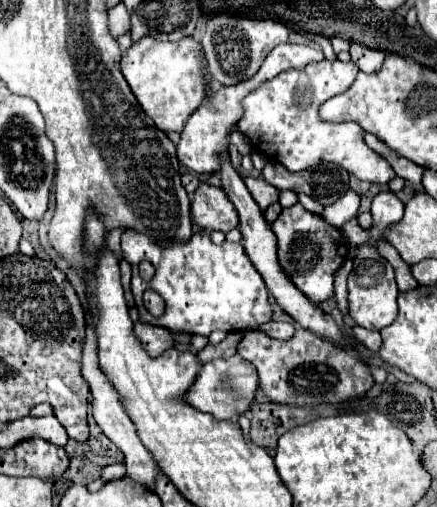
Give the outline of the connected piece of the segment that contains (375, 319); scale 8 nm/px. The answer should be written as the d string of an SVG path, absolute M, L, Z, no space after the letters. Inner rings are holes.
M374 245L358 247L358 257L354 259L354 269L348 277L348 315L354 319L358 327L380 331L382 327L390 325L398 315L398 303L396 303L398 287L394 281L392 265L382 257L368 259L368 255L364 253L378 253L378 251Z

